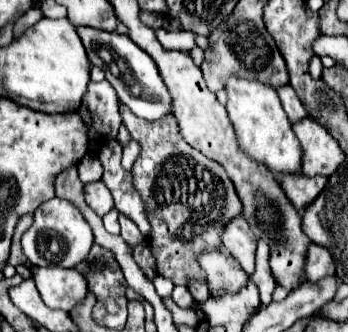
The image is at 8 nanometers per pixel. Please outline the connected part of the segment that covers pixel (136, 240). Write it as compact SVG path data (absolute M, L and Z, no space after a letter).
M119 215L119 223L121 223L121 237L123 237L131 247L135 247L135 245L139 245L139 243L143 241L141 231L137 229L137 225L135 225L129 217Z

